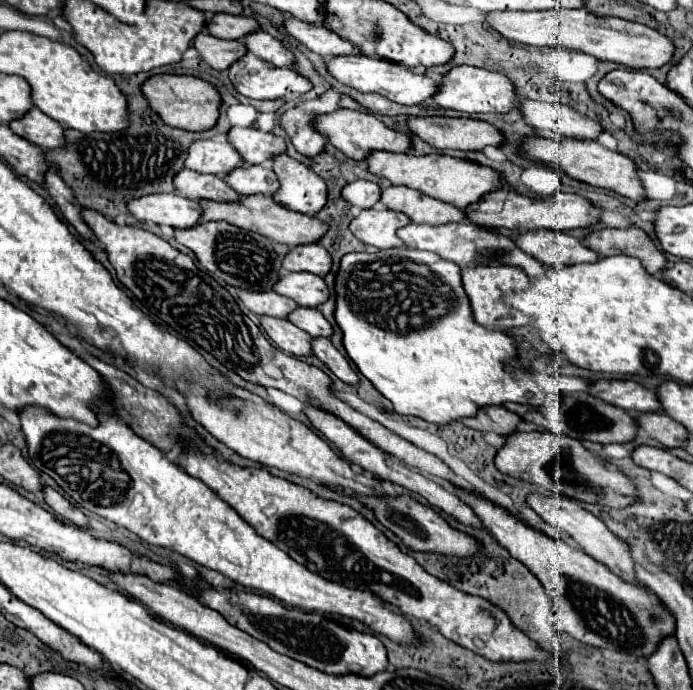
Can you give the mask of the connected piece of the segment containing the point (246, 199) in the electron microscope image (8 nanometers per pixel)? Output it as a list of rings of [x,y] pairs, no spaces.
[[[242,195],[238,201],[230,201],[230,203],[218,203],[218,201],[198,201],[198,203],[202,209],[200,221],[228,221],[236,227],[272,237],[274,241],[284,243],[288,247],[316,243],[326,233],[326,225],[322,221],[318,221],[316,217],[308,217],[304,213],[294,213],[288,207],[276,205],[272,201],[272,197],[266,197],[266,195]]]

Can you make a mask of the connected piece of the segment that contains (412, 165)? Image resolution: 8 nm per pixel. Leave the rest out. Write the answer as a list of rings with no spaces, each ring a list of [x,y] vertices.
[[[372,151],[366,159],[368,171],[380,179],[386,179],[394,185],[406,185],[416,191],[422,191],[428,197],[454,203],[464,209],[468,203],[476,203],[484,193],[490,193],[502,185],[500,175],[490,167],[454,159],[448,155],[414,155],[414,153],[390,153],[390,151]]]

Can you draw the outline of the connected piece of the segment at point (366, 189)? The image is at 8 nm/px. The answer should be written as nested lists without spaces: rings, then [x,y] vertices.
[[[358,179],[354,183],[344,185],[340,195],[350,205],[356,205],[360,209],[368,209],[368,207],[374,207],[378,203],[378,199],[380,199],[380,187],[378,187],[378,183]]]

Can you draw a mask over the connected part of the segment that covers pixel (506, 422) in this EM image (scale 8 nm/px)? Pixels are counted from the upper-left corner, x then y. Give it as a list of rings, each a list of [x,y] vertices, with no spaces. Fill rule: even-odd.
[[[480,407],[476,415],[464,417],[460,421],[466,427],[478,429],[478,431],[494,431],[498,435],[508,435],[510,431],[514,431],[520,417],[506,411],[504,407]]]

